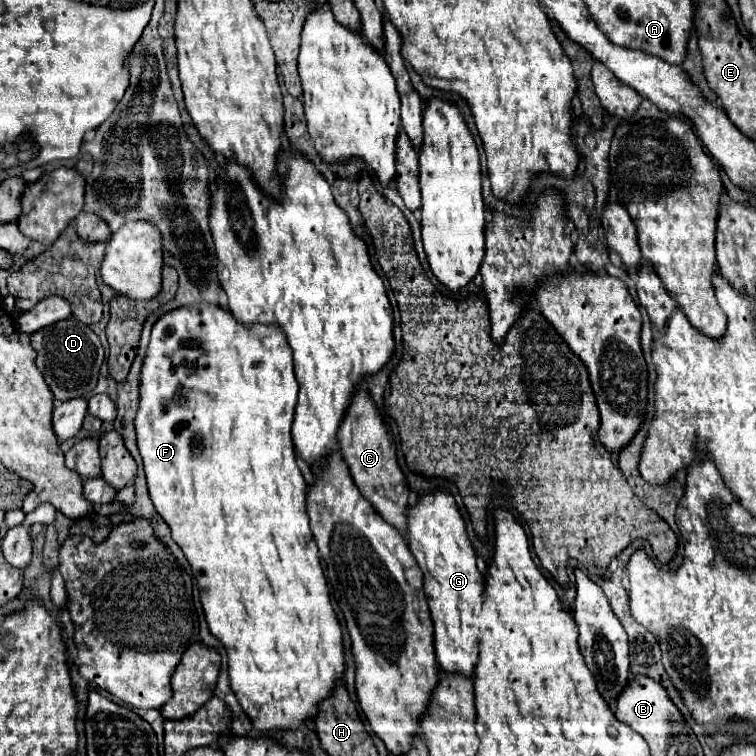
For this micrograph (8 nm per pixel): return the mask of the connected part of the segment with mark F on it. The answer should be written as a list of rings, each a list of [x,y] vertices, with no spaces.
[[[201,303],[197,307],[181,307],[171,313],[165,313],[153,325],[151,343],[141,371],[141,401],[135,419],[137,445],[145,465],[149,497],[157,513],[171,527],[171,535],[175,543],[183,549],[191,565],[193,577],[199,587],[201,605],[205,611],[209,631],[227,649],[231,689],[237,695],[243,711],[251,719],[253,727],[261,733],[275,729],[295,729],[301,727],[305,721],[313,721],[319,713],[319,705],[333,695],[333,689],[343,681],[343,673],[345,673],[343,633],[339,619],[331,607],[327,579],[323,575],[323,567],[319,561],[319,549],[309,529],[307,489],[305,489],[307,485],[297,467],[293,439],[291,439],[291,423],[295,415],[297,393],[299,393],[299,383],[293,373],[291,347],[285,343],[285,335],[281,335],[281,327],[269,327],[269,325],[247,327],[237,323],[229,311],[207,303]]]

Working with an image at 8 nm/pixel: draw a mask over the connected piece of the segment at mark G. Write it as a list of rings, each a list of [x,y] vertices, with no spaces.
[[[435,491],[419,499],[415,507],[409,507],[409,549],[415,555],[425,581],[425,597],[435,623],[435,653],[439,667],[453,675],[465,675],[473,679],[479,637],[475,627],[475,607],[485,593],[483,575],[477,569],[477,557],[465,531],[463,517],[449,495],[449,491]]]

